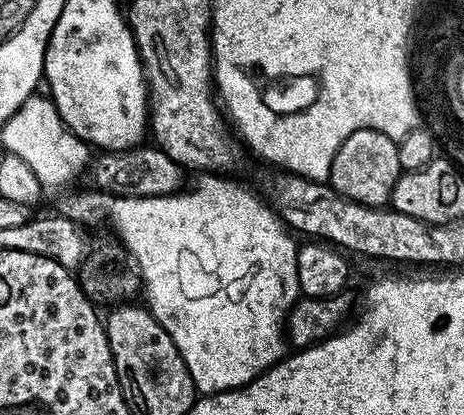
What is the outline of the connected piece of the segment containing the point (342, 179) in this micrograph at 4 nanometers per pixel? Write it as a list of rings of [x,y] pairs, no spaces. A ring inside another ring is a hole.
[[[375,129],[352,131],[344,143],[340,143],[340,151],[332,159],[328,183],[340,195],[365,205],[382,207],[389,202],[392,187],[403,172],[398,154],[398,142]]]

